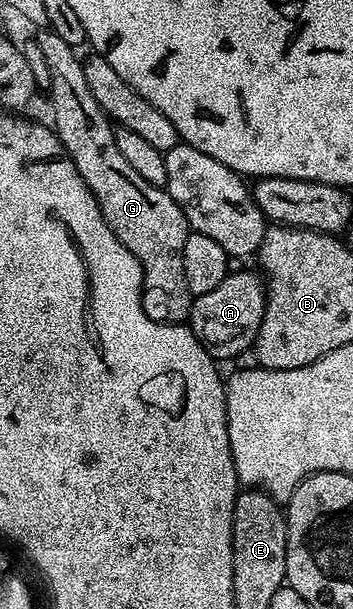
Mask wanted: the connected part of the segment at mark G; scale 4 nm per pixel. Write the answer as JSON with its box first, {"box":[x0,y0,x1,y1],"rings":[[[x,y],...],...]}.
{"box":[34,27,192,325],"rings":[[[43,27],[34,34],[34,41],[45,55],[45,67],[49,67],[49,83],[51,88],[51,117],[55,134],[59,142],[67,148],[67,154],[73,159],[77,171],[83,182],[89,187],[89,191],[97,199],[101,215],[105,223],[113,231],[113,235],[129,252],[135,256],[137,263],[143,272],[143,310],[149,319],[160,321],[163,325],[178,325],[186,322],[191,316],[192,295],[189,291],[189,283],[185,283],[185,239],[189,232],[189,226],[181,207],[168,195],[166,188],[158,189],[153,183],[148,183],[137,175],[132,167],[117,148],[115,138],[116,126],[111,118],[101,111],[97,99],[93,99],[93,91],[89,91],[89,83],[85,83],[85,71],[83,62],[76,46],[65,43],[52,29]]]}

